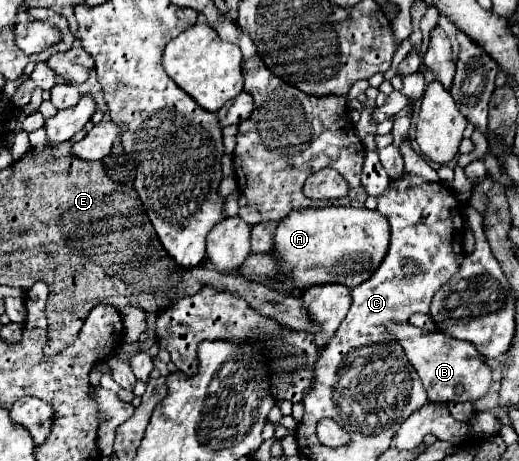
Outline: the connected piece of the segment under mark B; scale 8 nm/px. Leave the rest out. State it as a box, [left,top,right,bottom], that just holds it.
[391,323,493,403]

